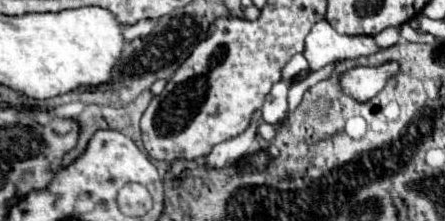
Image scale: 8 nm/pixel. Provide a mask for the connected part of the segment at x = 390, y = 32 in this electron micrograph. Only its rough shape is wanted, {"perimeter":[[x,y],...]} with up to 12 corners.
{"perimeter":[[399,27],[375,35],[375,45],[381,49],[401,41]]}

